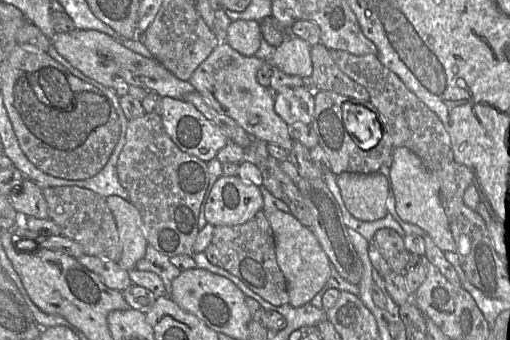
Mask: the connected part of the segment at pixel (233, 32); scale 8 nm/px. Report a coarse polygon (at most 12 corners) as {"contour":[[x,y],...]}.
{"contour":[[236,20],[225,41],[254,56],[260,47],[260,22]]}

